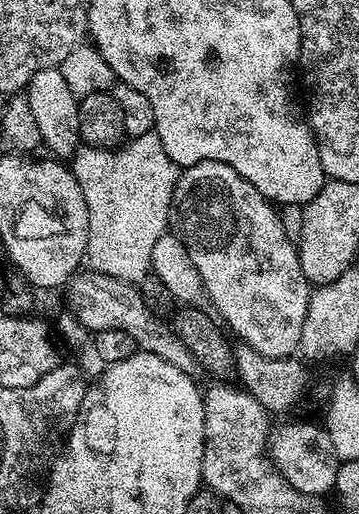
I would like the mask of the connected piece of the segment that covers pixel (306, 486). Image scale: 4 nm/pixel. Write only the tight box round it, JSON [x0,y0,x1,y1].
[267,423,339,497]

